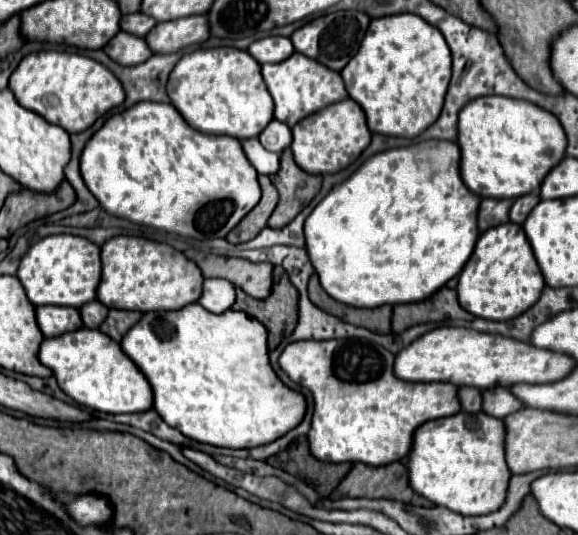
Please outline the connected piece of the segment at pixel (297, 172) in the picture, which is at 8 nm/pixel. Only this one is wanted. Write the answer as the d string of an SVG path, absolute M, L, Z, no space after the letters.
M285 149L281 153L281 169L271 177L273 185L279 191L279 203L269 217L269 227L281 229L301 213L301 209L305 207L301 199L301 187L305 185L305 177L309 175L297 167L291 149Z

